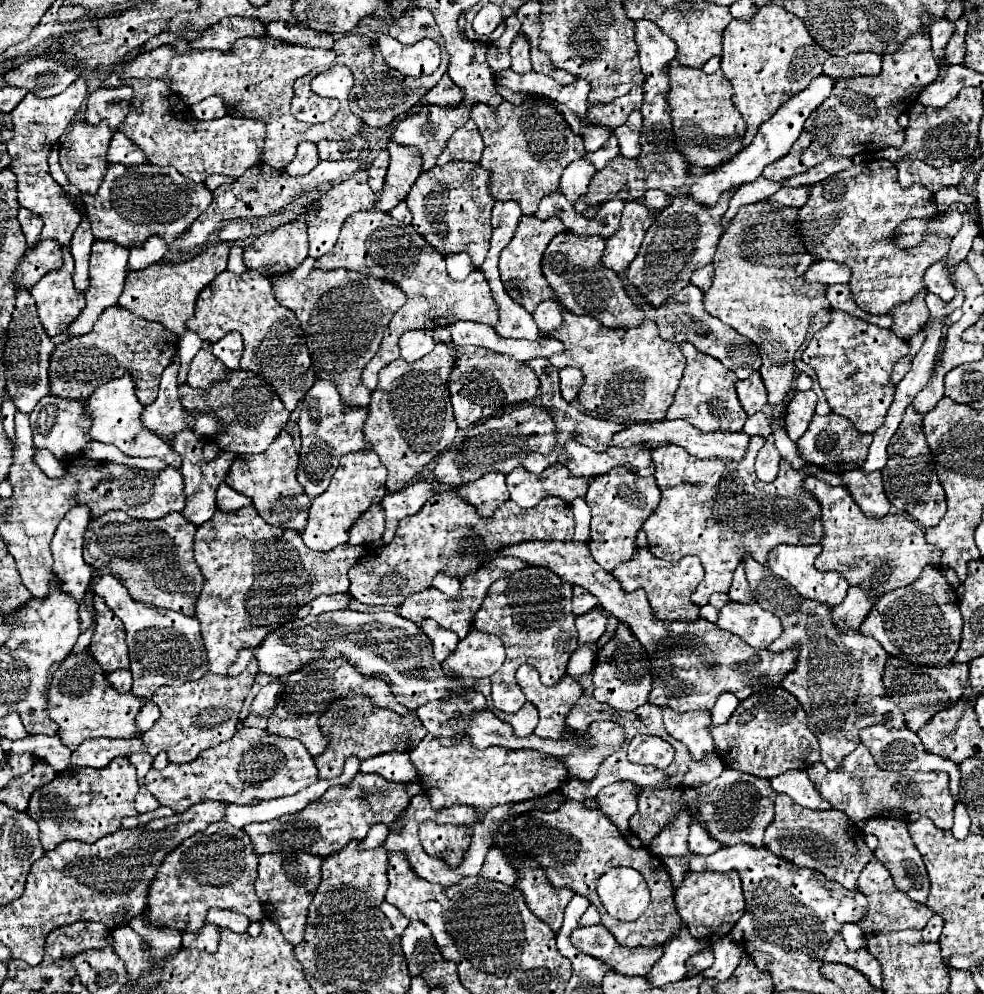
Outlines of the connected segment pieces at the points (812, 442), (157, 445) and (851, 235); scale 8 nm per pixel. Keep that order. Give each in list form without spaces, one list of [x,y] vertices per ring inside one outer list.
[[[830,413],[824,417],[814,415],[808,431],[800,437],[800,441],[796,445],[808,463],[818,465],[826,471],[832,471],[836,475],[842,475],[844,471],[860,469],[864,465],[870,443],[872,443],[872,435],[856,431],[856,427],[852,427],[850,419],[840,417],[836,413]]]
[[[130,371],[118,379],[104,383],[102,387],[98,387],[90,395],[86,405],[88,405],[88,413],[92,415],[92,421],[94,421],[94,425],[90,429],[92,439],[102,441],[102,443],[112,443],[124,455],[130,455],[130,457],[158,457],[172,467],[177,469],[181,467],[181,457],[174,453],[168,439],[152,433],[148,427],[144,427],[144,423],[142,423],[144,405],[136,397],[136,381]]]
[[[876,159],[876,161],[860,163],[856,167],[848,167],[836,175],[830,175],[828,179],[820,181],[820,183],[814,183],[810,187],[806,205],[802,205],[798,209],[796,229],[810,255],[814,255],[816,259],[830,259],[830,261],[850,267],[852,275],[850,275],[848,287],[850,287],[858,307],[862,307],[866,313],[884,315],[894,305],[912,299],[914,295],[918,295],[924,289],[924,283],[922,283],[924,269],[930,267],[932,263],[944,259],[944,255],[948,253],[948,247],[952,243],[950,237],[932,233],[932,235],[926,235],[926,239],[922,239],[916,247],[902,249],[892,239],[892,237],[896,237],[896,229],[908,219],[918,217],[924,221],[932,221],[936,215],[938,215],[938,207],[936,207],[936,203],[932,203],[932,193],[928,193],[928,189],[924,185],[902,187],[898,183],[894,163],[888,159]]]

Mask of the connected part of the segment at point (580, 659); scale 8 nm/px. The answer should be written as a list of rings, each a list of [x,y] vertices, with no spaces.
[[[584,643],[584,645],[580,645],[572,653],[572,659],[568,661],[568,675],[578,681],[580,675],[590,673],[592,667],[594,667],[594,657],[596,657],[596,643]]]

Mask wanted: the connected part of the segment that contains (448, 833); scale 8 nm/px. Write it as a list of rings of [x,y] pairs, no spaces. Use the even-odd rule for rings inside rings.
[[[426,821],[420,825],[420,841],[428,855],[442,857],[448,865],[458,865],[468,843],[470,835],[464,827],[458,825],[436,825]]]

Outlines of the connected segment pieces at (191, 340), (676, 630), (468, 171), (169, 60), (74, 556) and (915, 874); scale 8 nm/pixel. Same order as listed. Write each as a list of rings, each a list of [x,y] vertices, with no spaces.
[[[186,331],[184,339],[180,341],[180,359],[182,359],[182,369],[180,369],[180,375],[178,375],[178,381],[180,381],[180,383],[186,381],[188,363],[190,363],[190,359],[202,349],[202,345],[204,345],[204,339],[198,337],[198,333]]]
[[[532,541],[516,547],[506,547],[500,555],[518,557],[530,565],[552,569],[560,579],[570,585],[580,585],[600,599],[600,605],[614,613],[614,617],[626,623],[638,637],[642,647],[648,651],[652,665],[652,691],[648,701],[660,707],[670,707],[678,713],[688,711],[712,711],[716,699],[722,693],[734,693],[740,701],[750,693],[764,687],[780,687],[780,679],[796,665],[796,651],[772,653],[768,649],[754,649],[744,643],[738,635],[720,631],[706,619],[696,621],[670,621],[658,619],[642,589],[632,593],[624,591],[622,585],[604,571],[590,555],[588,543],[582,541]]]
[[[450,161],[422,171],[406,195],[406,203],[414,215],[412,227],[440,253],[466,251],[476,269],[484,263],[492,237],[490,213],[496,199],[490,195],[490,177],[492,173],[480,163]]]
[[[238,39],[236,47],[232,47],[232,55],[224,55],[222,51],[188,51],[186,55],[174,53],[170,47],[158,47],[154,51],[142,53],[132,59],[132,63],[118,65],[104,81],[108,87],[122,85],[122,75],[132,77],[162,77],[168,75],[172,81],[172,89],[184,99],[184,103],[194,105],[210,97],[220,95],[228,115],[234,117],[254,117],[266,121],[266,145],[262,163],[284,169],[296,155],[296,145],[300,141],[322,141],[322,139],[352,139],[362,133],[364,123],[348,109],[340,107],[340,111],[326,123],[310,125],[298,121],[290,115],[290,99],[292,85],[298,75],[306,75],[318,67],[330,67],[334,61],[334,51],[328,49],[306,49],[306,47],[284,47],[284,43],[276,43],[274,39]]]
[[[78,503],[76,507],[72,507],[64,519],[60,521],[56,533],[54,533],[54,539],[52,539],[52,555],[54,555],[54,573],[58,573],[64,589],[74,595],[74,599],[82,605],[82,613],[80,613],[80,625],[82,625],[82,631],[86,631],[92,623],[90,619],[90,613],[86,611],[84,607],[84,591],[92,579],[92,565],[88,565],[84,559],[82,559],[82,539],[84,539],[84,531],[88,527],[88,521],[90,521],[90,509],[88,505],[84,503]]]
[[[878,817],[878,819],[870,819],[864,825],[864,833],[872,833],[878,837],[878,847],[874,851],[874,857],[890,871],[896,889],[906,893],[916,903],[926,903],[928,875],[926,875],[926,867],[922,863],[922,857],[920,857],[916,845],[912,843],[912,837],[908,835],[908,825],[900,819],[880,819]]]

